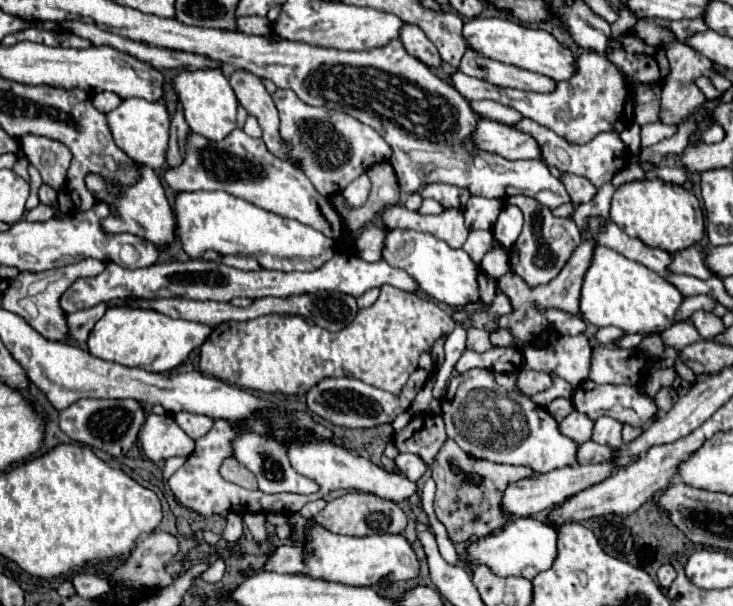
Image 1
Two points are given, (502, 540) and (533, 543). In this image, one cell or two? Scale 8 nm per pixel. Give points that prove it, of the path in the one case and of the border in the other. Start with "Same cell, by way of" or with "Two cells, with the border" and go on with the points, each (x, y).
Same cell, by way of (518, 538)

